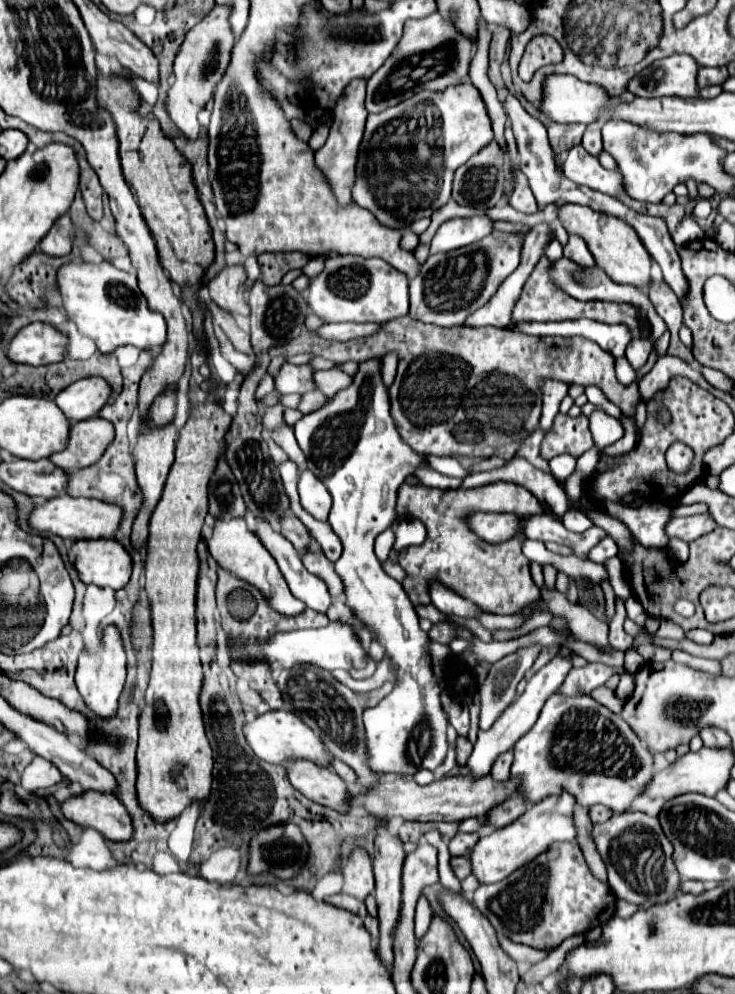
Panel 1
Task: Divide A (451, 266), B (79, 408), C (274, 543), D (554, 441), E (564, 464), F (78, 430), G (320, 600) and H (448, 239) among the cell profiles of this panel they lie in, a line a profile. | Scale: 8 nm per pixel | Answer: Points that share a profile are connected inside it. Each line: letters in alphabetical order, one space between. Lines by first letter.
A
B
C G
D
E
F
H

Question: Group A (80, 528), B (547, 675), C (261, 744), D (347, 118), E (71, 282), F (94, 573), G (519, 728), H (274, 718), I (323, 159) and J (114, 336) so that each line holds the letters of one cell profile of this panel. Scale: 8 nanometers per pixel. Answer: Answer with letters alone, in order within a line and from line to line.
A
B G
C H
D I
E J
F

